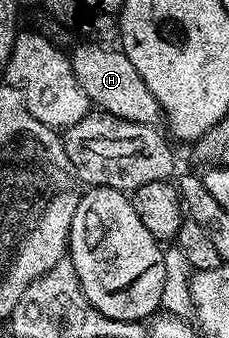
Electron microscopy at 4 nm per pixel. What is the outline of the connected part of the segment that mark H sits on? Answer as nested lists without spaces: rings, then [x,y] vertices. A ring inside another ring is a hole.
[[[78,44],[69,52],[73,74],[96,109],[138,124],[155,126],[164,119],[163,107],[157,102],[157,98],[153,98],[153,90],[145,86],[145,78],[137,74],[137,66],[129,62],[122,50],[118,47],[106,48],[103,44]]]

